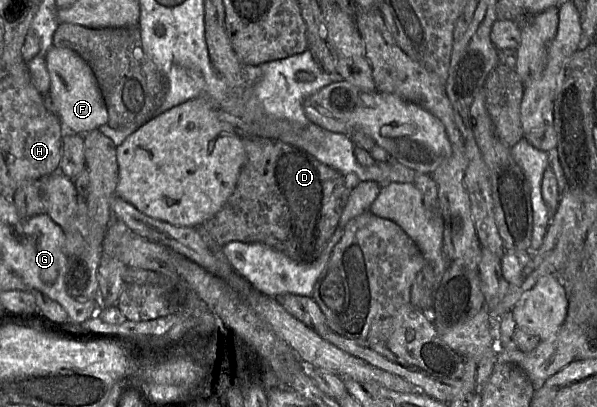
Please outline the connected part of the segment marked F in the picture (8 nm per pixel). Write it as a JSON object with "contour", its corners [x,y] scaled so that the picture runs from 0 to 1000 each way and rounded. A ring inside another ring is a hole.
{"contour":[[[87,113],[75,140],[84,192],[82,231],[106,312],[121,327],[141,332],[178,305],[179,265],[149,160],[122,123]]]}

